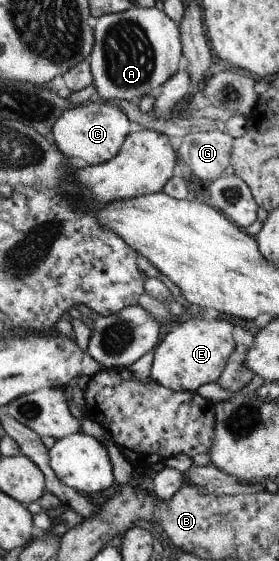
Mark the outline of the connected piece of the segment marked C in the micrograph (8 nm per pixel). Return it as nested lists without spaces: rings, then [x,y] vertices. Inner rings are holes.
[[[82,103],[80,107],[68,109],[60,115],[58,121],[54,122],[50,140],[62,151],[62,155],[83,159],[88,165],[100,165],[120,151],[124,139],[130,133],[130,122],[124,111],[114,104]]]

